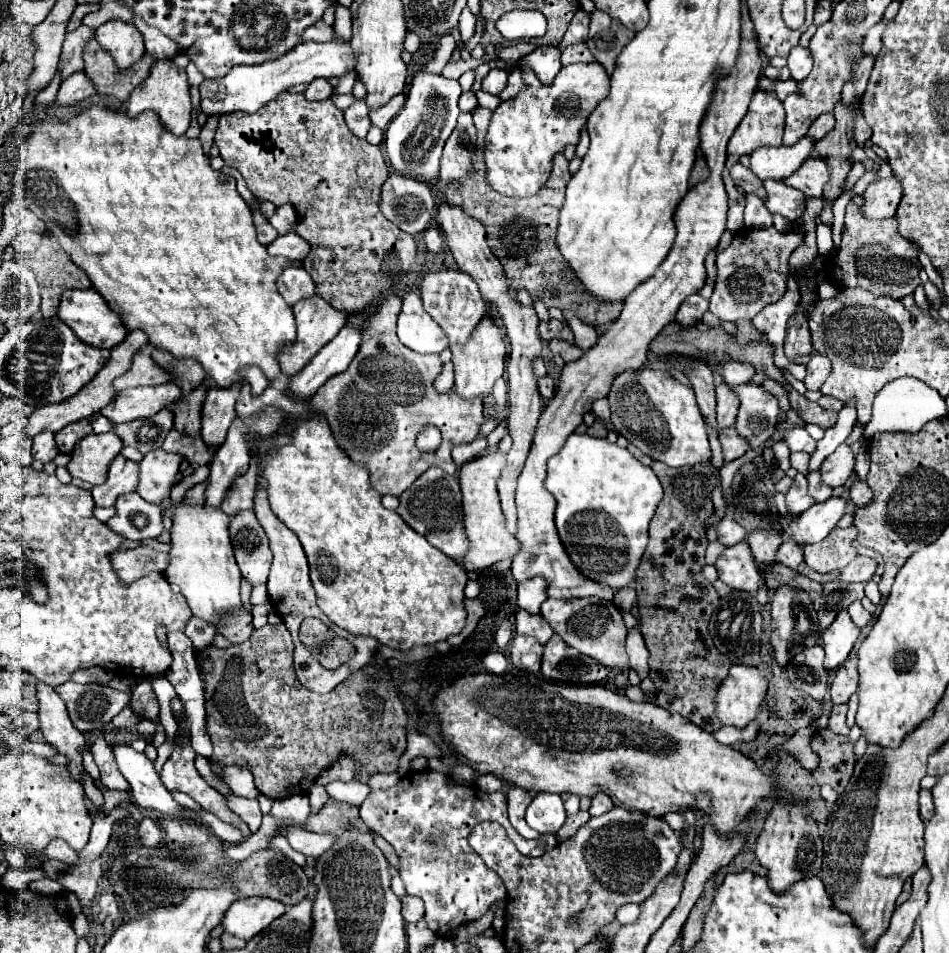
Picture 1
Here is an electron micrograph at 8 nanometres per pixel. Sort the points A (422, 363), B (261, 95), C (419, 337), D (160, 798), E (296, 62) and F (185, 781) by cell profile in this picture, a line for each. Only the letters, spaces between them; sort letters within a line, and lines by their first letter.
A
B E
C
D
F

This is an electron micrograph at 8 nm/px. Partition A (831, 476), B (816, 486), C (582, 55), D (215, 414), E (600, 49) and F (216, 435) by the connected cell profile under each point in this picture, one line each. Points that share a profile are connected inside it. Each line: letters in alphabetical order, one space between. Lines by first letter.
A
B
C
D F
E

